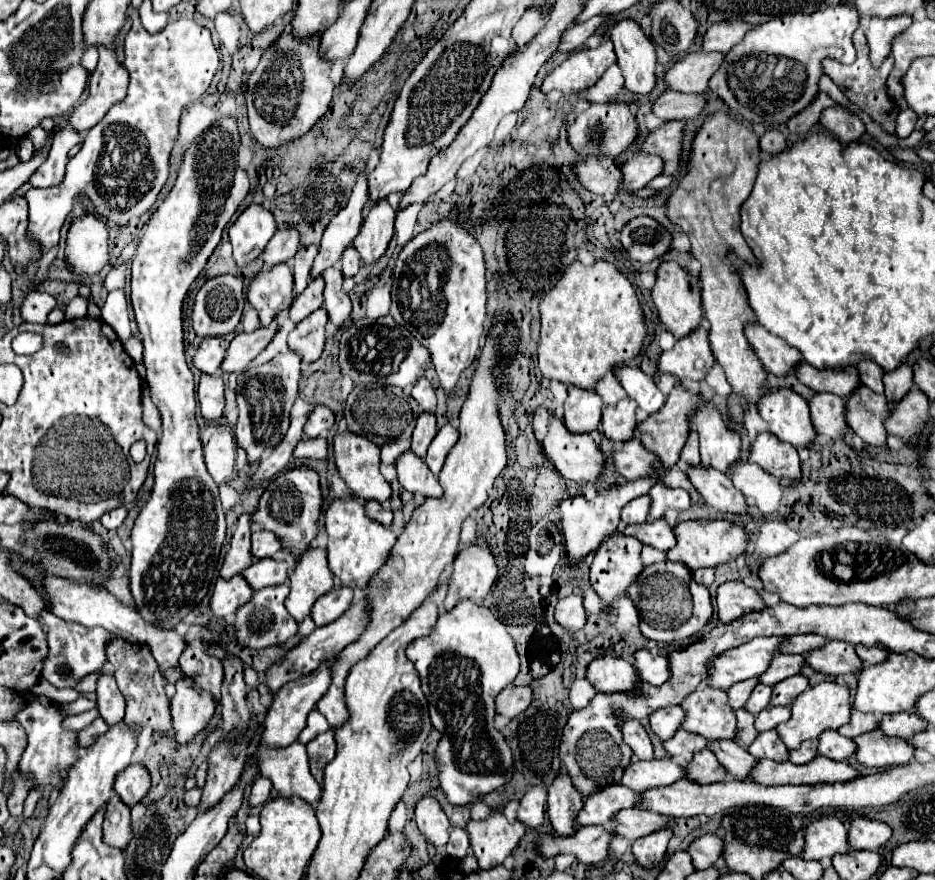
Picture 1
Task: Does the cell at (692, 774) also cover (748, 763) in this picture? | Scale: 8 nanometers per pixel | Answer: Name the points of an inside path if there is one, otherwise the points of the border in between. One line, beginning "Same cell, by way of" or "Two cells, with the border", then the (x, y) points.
Two cells, with the border (708, 747), (716, 755), (718, 762), (721, 762), (722, 766), (724, 766), (724, 768), (727, 770), (728, 776)

